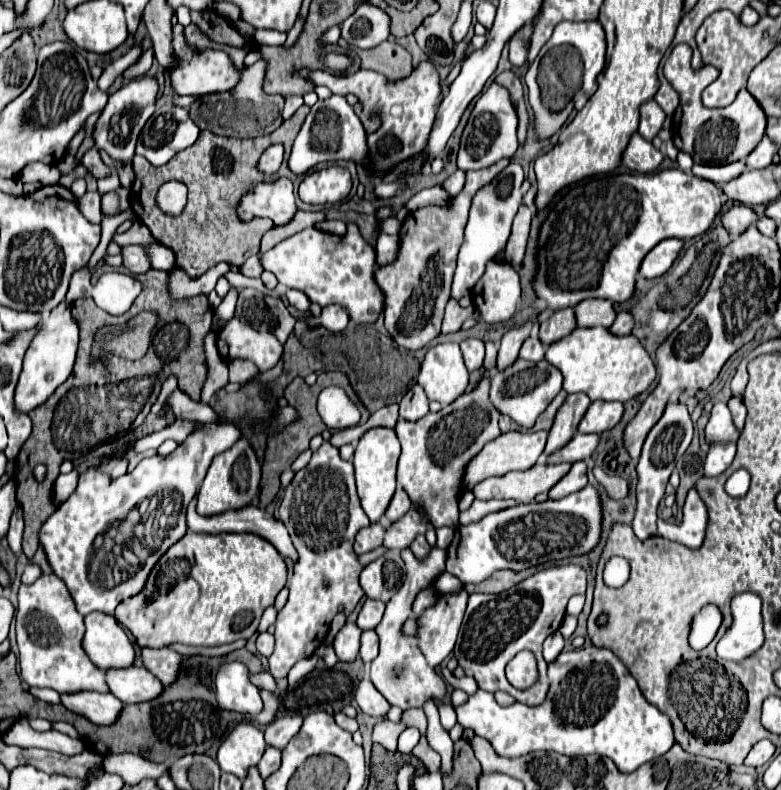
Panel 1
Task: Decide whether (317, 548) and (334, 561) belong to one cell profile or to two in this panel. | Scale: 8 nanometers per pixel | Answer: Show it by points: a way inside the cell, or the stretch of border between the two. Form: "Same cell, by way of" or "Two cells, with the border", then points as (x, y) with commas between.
Same cell, by way of (329, 556)

